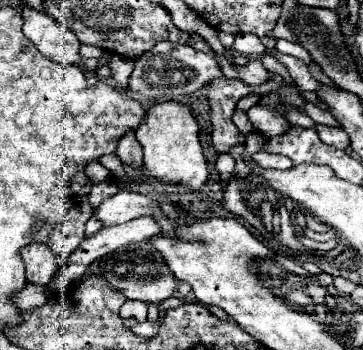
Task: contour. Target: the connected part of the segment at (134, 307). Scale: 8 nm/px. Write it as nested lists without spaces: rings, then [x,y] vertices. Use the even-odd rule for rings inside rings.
[[[126,300],[120,308],[120,316],[124,320],[136,318],[138,322],[144,322],[146,314],[148,314],[148,308],[146,308],[146,304],[140,304],[140,300]]]

